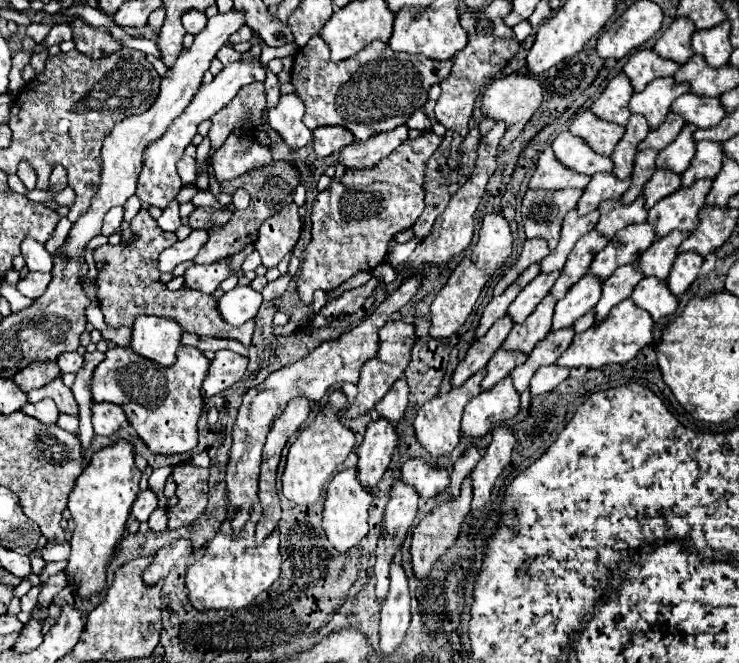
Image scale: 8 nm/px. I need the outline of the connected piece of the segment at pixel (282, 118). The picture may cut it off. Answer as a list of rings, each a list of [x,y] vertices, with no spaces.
[[[296,93],[280,95],[278,103],[268,113],[268,123],[280,133],[284,143],[296,151],[312,141],[312,131],[302,123],[304,103]]]

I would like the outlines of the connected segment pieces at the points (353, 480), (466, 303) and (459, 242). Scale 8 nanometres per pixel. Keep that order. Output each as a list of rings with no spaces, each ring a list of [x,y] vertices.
[[[344,469],[332,477],[326,489],[326,501],[322,511],[322,527],[332,543],[332,547],[340,553],[348,551],[350,547],[358,545],[362,537],[368,533],[368,507],[372,505],[372,495],[368,489],[364,489],[356,477],[356,469]]]
[[[490,213],[484,217],[482,229],[480,229],[480,239],[474,247],[474,253],[468,253],[452,271],[448,283],[442,287],[442,291],[436,295],[436,299],[430,305],[432,311],[432,325],[430,325],[430,337],[434,339],[444,339],[450,337],[452,333],[456,333],[468,319],[468,315],[472,313],[480,291],[484,289],[484,285],[488,283],[488,279],[492,277],[492,273],[496,269],[502,267],[502,263],[508,259],[508,255],[512,253],[512,233],[510,233],[510,225],[502,215]]]
[[[498,121],[490,131],[488,135],[484,135],[480,139],[480,147],[478,147],[478,159],[476,159],[476,169],[472,171],[470,179],[458,189],[456,195],[452,195],[448,207],[444,209],[444,213],[436,219],[434,223],[434,229],[432,229],[432,235],[426,237],[418,247],[416,251],[412,253],[412,263],[420,265],[420,263],[436,263],[436,265],[444,265],[448,263],[454,255],[460,255],[472,241],[472,235],[474,235],[474,213],[480,205],[480,199],[486,191],[486,183],[488,179],[492,177],[492,173],[496,171],[496,151],[498,151],[498,143],[500,139],[504,137],[506,133],[506,125],[504,121]]]

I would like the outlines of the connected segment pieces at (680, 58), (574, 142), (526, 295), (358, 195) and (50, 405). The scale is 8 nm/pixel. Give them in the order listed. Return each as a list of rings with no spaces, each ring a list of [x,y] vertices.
[[[676,17],[676,21],[656,41],[654,51],[660,53],[660,57],[672,59],[676,63],[686,63],[694,55],[692,43],[690,43],[694,31],[696,27],[688,17]]]
[[[562,131],[554,141],[552,149],[556,157],[568,165],[568,169],[574,169],[584,175],[594,175],[598,171],[612,171],[614,161],[610,157],[604,157],[596,153],[582,137],[572,135],[570,131]]]
[[[560,271],[552,273],[540,273],[534,281],[530,281],[514,299],[514,303],[508,309],[508,315],[514,319],[514,323],[522,323],[536,307],[538,303],[550,293],[554,281],[560,277]]]
[[[424,131],[416,139],[404,141],[394,153],[390,153],[370,169],[346,169],[342,179],[334,179],[326,191],[316,195],[312,207],[312,241],[304,251],[304,263],[298,271],[296,281],[298,295],[304,303],[312,303],[312,295],[316,289],[332,291],[352,275],[360,271],[372,271],[376,265],[384,263],[388,255],[388,243],[394,239],[394,235],[404,229],[410,229],[424,211],[426,161],[438,149],[440,143],[442,137],[432,131]]]
[[[42,399],[38,403],[26,403],[22,407],[22,411],[28,413],[30,417],[36,417],[42,423],[56,423],[58,415],[60,415],[60,411],[52,399]]]

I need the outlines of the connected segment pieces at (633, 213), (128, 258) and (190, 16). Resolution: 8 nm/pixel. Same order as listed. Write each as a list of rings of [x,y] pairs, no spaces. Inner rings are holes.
[[[642,195],[630,205],[624,205],[620,199],[604,201],[600,205],[600,213],[602,213],[602,217],[600,217],[596,229],[600,229],[600,233],[604,233],[604,237],[608,237],[608,239],[612,239],[618,229],[624,229],[634,223],[644,223],[648,217]]]
[[[142,209],[130,223],[132,231],[136,233],[136,241],[128,247],[124,245],[102,245],[94,251],[96,261],[104,261],[106,267],[98,275],[98,303],[106,317],[106,323],[112,327],[130,327],[134,317],[138,315],[156,315],[174,319],[182,331],[204,335],[204,337],[218,337],[222,339],[234,339],[240,341],[244,347],[250,345],[254,323],[244,323],[242,327],[232,327],[224,322],[216,307],[216,299],[208,297],[204,293],[196,293],[192,289],[180,289],[180,291],[168,291],[164,283],[160,283],[160,271],[156,269],[158,255],[176,243],[174,233],[162,231],[158,223],[150,217],[146,209]]]
[[[190,9],[182,15],[182,25],[186,27],[188,33],[192,35],[198,35],[204,27],[206,27],[206,13],[204,11],[196,11],[196,9]]]

